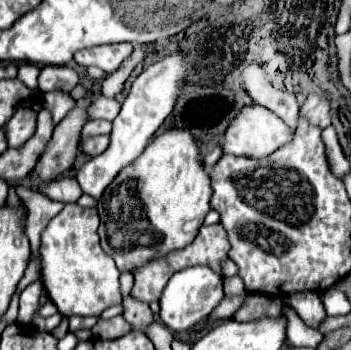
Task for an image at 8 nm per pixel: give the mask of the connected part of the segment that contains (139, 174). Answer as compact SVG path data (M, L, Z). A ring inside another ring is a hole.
M167 129L165 133L157 135L145 147L145 151L113 179L113 183L109 183L97 205L101 217L99 237L101 247L115 259L119 271L133 271L145 261L157 259L175 249L183 249L197 237L205 215L211 211L213 197L211 177L201 159L199 145L187 129Z

